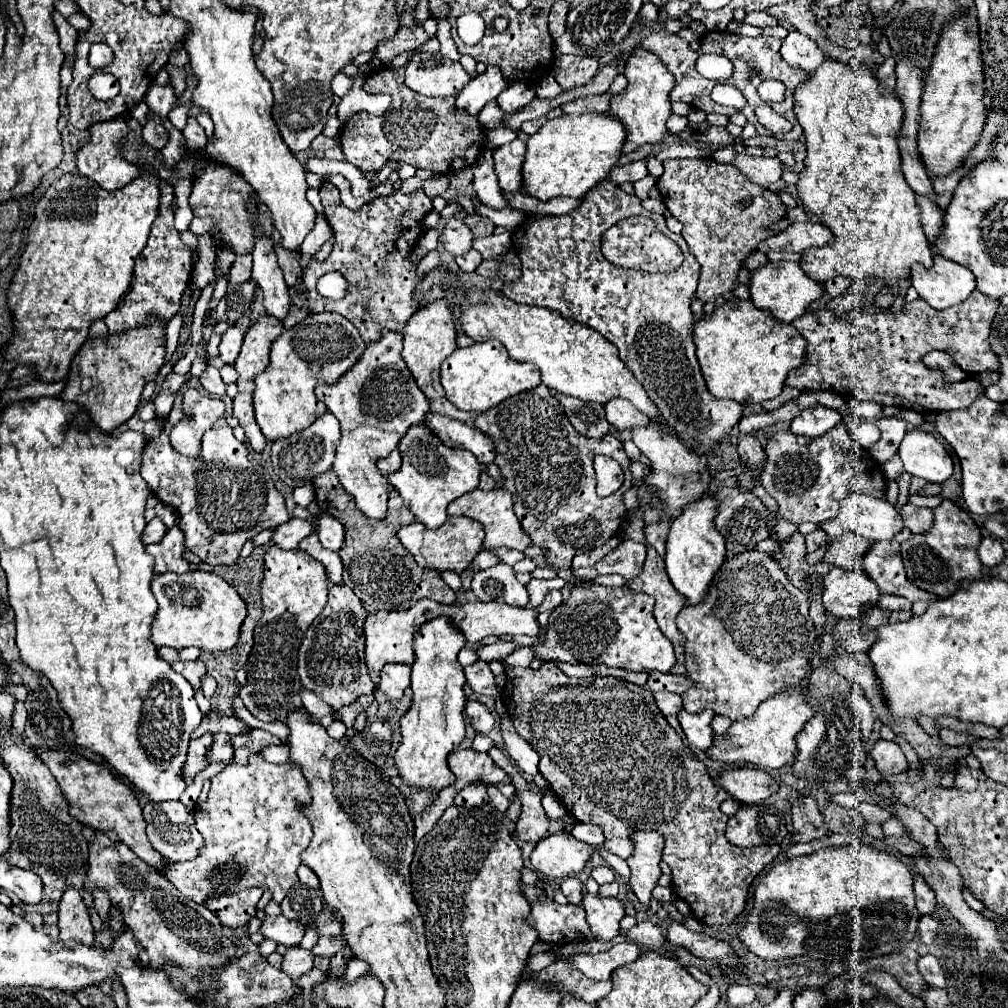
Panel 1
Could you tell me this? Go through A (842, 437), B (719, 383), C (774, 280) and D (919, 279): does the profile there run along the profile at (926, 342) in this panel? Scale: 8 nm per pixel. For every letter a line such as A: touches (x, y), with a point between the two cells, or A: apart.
A: apart
B: touches (804, 354)
C: touches (799, 317)
D: touches (948, 306)

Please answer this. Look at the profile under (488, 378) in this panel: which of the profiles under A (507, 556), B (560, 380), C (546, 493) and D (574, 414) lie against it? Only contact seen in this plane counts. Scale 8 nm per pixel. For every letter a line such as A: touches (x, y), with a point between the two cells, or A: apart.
A: apart
B: touches (511, 356)
C: touches (509, 396)
D: apart

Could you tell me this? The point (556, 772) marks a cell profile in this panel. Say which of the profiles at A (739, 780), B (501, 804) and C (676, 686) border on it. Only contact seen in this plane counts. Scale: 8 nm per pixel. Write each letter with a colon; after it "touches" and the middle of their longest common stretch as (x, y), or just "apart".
A: touches (720, 786)
B: apart
C: touches (649, 689)

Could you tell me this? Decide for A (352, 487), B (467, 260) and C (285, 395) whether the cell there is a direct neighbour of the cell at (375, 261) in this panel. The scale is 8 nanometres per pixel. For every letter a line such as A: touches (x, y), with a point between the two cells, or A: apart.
A: touches (381, 331)
B: apart
C: touches (345, 318)

